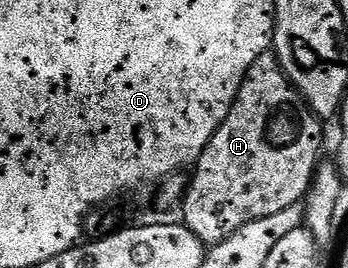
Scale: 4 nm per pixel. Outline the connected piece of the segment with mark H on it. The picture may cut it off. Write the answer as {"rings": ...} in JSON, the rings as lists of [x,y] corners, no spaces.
{"rings":[[[274,54],[257,58],[257,62],[249,66],[225,122],[221,122],[209,146],[205,146],[193,165],[191,180],[189,176],[181,201],[182,223],[197,234],[204,246],[210,246],[241,230],[245,222],[269,218],[269,214],[278,214],[280,210],[285,210],[285,206],[300,203],[306,197],[321,160],[319,147],[323,144],[323,128],[319,124],[322,124],[320,117],[311,111],[302,94],[291,86],[279,59]]]}

